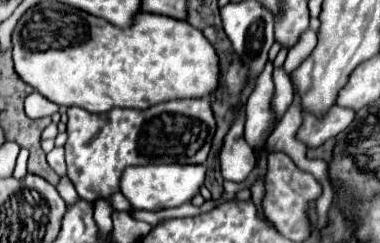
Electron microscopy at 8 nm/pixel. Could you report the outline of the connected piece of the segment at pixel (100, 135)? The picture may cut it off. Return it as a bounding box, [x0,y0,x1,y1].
[65,99,215,201]

